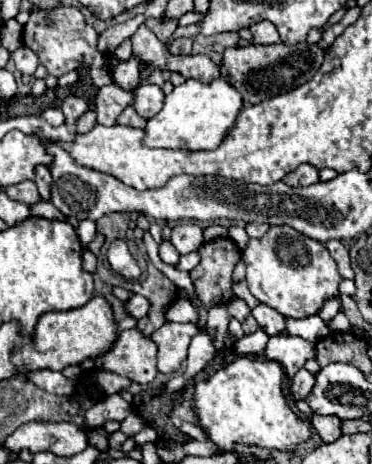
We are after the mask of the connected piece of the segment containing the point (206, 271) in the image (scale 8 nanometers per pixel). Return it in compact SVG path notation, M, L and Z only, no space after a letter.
M218 238L216 242L208 242L202 244L202 248L198 248L200 254L200 264L190 272L192 282L196 286L196 294L200 298L200 302L210 308L214 304L226 304L232 298L232 272L242 256L242 252L238 250L238 246L228 240L228 238Z

